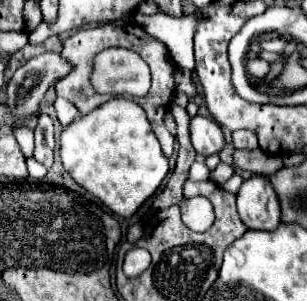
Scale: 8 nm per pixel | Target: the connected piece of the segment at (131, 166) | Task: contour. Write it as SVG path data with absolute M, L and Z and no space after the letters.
M113 98L95 108L93 112L73 120L73 124L69 124L61 132L61 160L63 168L79 186L97 196L111 212L121 218L131 218L139 210L139 206L155 194L155 190L161 186L163 178L169 172L167 158L161 152L161 146L157 144L157 136L153 136L145 112L133 100L127 98Z

